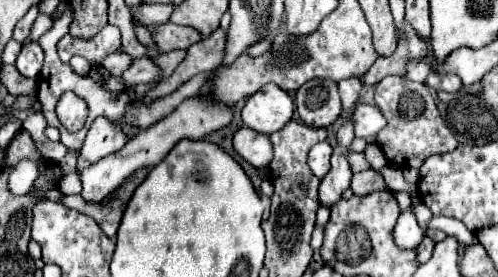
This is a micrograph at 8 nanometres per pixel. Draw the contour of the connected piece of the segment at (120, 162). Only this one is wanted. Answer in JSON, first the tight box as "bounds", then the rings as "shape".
{"bounds":[80,99,232,201],"shape":[[[186,99],[176,111],[166,115],[162,121],[158,121],[156,125],[152,125],[146,131],[140,131],[136,137],[132,137],[120,151],[104,157],[102,161],[98,161],[98,163],[90,165],[88,169],[84,169],[82,175],[80,175],[80,179],[82,179],[82,197],[86,201],[106,199],[110,193],[114,193],[114,189],[118,189],[118,185],[122,185],[122,181],[126,177],[130,177],[130,173],[136,173],[138,169],[158,165],[166,157],[166,153],[180,139],[184,139],[184,137],[204,139],[208,133],[214,133],[214,131],[226,127],[230,121],[232,121],[232,109],[220,107],[220,105],[214,105],[214,103],[202,103],[198,99]]]}

